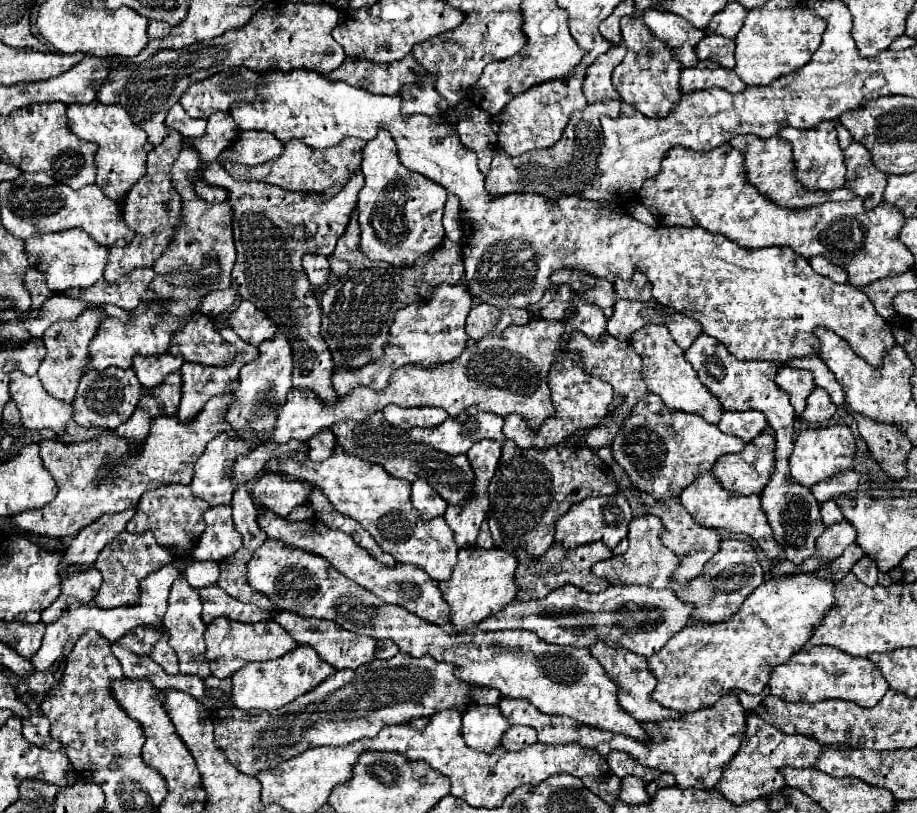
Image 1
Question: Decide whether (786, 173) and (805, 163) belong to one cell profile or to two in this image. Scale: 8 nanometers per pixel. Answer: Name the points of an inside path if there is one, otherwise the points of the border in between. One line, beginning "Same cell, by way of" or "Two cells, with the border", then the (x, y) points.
Two cells, with the border (779, 135), (780, 138), (783, 138), (792, 145), (796, 174), (799, 183), (802, 183), (805, 189), (830, 193), (832, 190), (845, 187)

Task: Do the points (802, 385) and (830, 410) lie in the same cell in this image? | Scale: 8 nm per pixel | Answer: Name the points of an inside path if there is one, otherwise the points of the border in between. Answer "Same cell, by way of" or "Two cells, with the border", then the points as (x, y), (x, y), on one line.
Two cells, with the border (800, 420), (802, 414), (805, 413), (806, 404), (807, 401), (809, 401), (810, 394), (813, 394), (813, 391), (817, 389), (817, 387)

